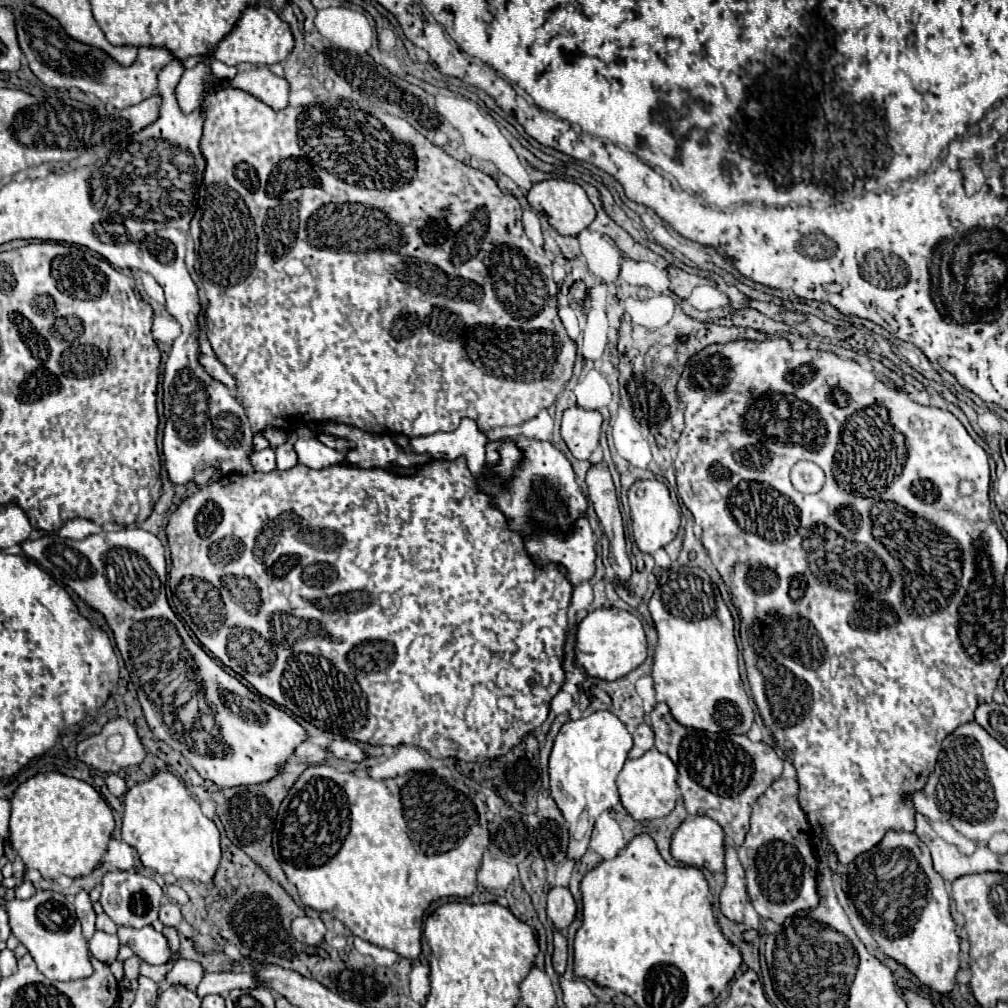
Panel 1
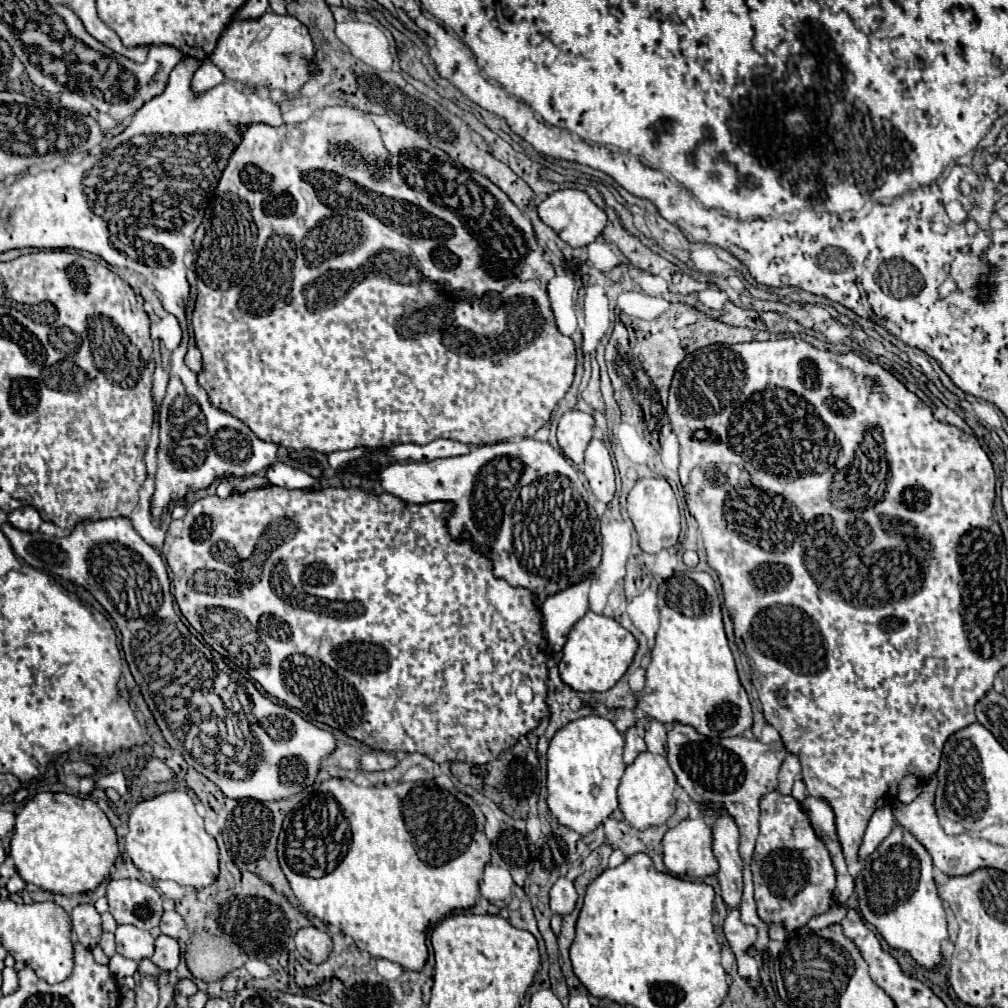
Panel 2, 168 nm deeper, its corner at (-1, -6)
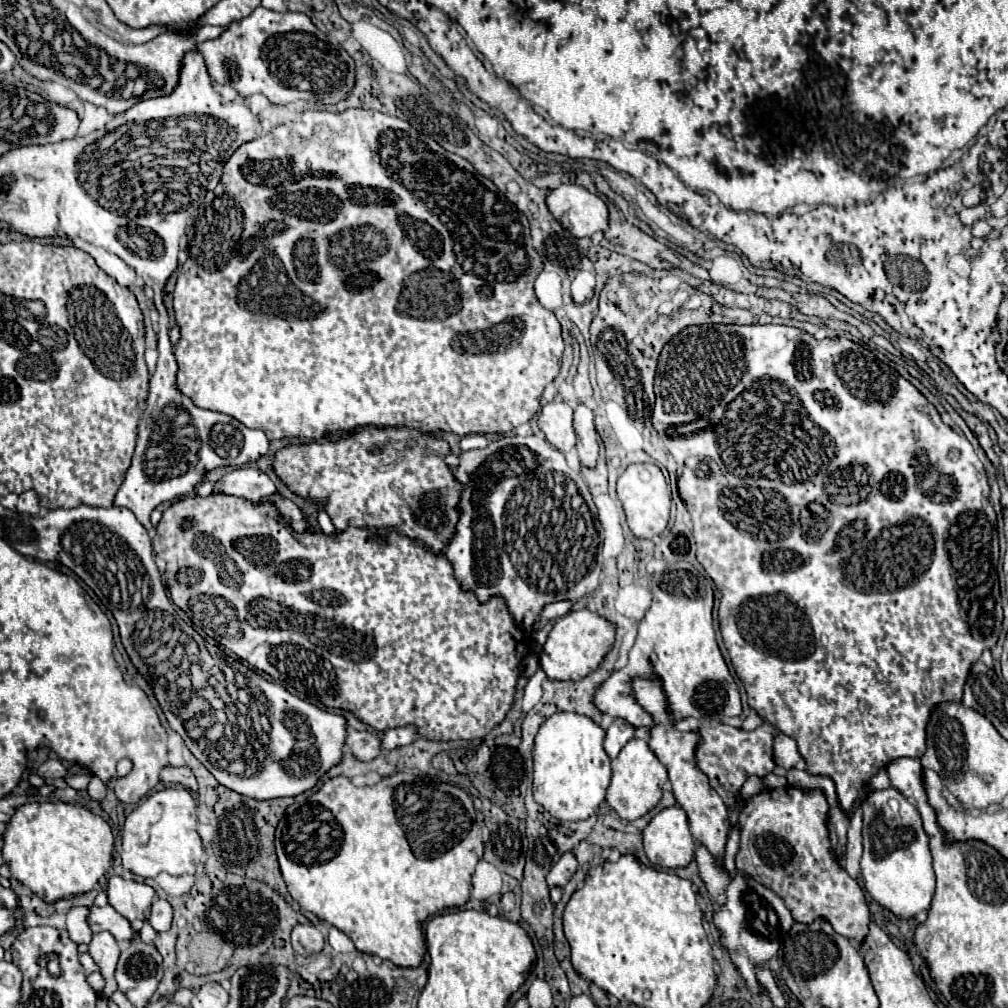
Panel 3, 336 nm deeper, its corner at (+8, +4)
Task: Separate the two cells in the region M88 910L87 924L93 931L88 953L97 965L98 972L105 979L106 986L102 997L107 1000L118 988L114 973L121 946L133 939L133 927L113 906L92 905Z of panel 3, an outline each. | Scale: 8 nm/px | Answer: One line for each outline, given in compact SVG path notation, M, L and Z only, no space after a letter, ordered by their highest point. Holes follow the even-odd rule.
M92 905L88 907L87 924L89 924L93 935L98 932L110 932L115 937L117 943L126 944L133 939L133 927L130 921L121 916L113 906L104 905L98 907Z
M106 931L93 935L91 942L88 944L88 953L97 965L98 972L105 979L106 986L102 995L105 1000L118 988L114 973L121 946L122 944L117 943L115 937Z

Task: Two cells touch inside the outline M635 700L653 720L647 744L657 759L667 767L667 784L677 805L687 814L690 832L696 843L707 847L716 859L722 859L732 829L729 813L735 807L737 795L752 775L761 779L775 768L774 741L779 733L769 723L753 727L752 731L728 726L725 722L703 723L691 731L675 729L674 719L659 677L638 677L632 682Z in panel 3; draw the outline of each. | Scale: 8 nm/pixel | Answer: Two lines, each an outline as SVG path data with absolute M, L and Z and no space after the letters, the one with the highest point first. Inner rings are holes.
M638 677L632 682L632 692L635 700L653 720L653 726L649 729L649 740L647 744L655 753L657 759L667 767L667 784L672 789L677 805L683 808L687 814L690 832L696 843L707 847L708 852L716 859L722 859L725 853L725 846L732 829L729 821L727 806L719 794L713 790L704 772L700 772L696 764L696 749L699 747L702 737L697 731L679 731L675 729L676 719L674 719L669 704L663 691L663 683L659 677L652 679Z
M724 721L709 722L703 723L695 731L702 737L696 749L696 764L700 772L707 775L711 787L723 799L728 811L735 807L737 795L749 777L757 775L763 779L775 768L773 746L777 734L780 733L769 723L760 724L753 727L752 731L746 731L728 726Z

